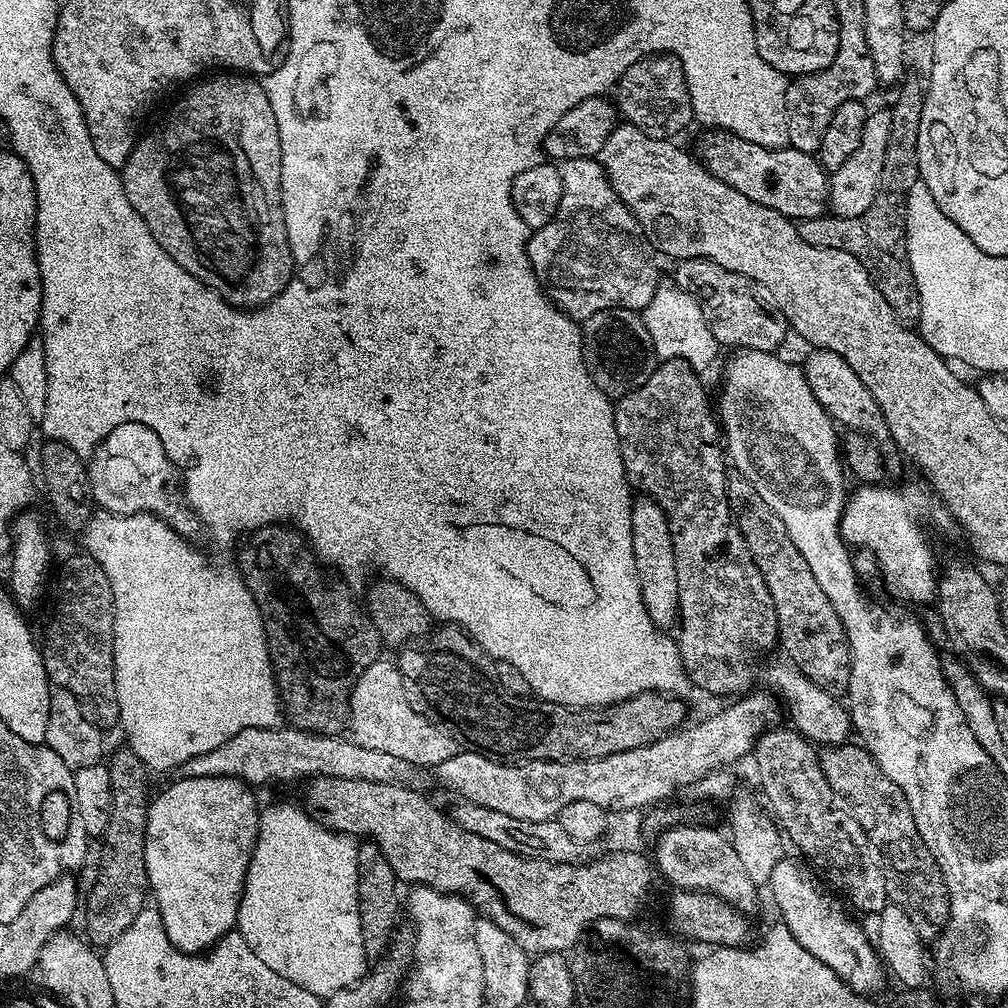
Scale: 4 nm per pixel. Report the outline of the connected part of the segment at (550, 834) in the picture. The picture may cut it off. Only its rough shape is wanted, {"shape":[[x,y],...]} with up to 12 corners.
{"shape":[[460,802],[450,815],[478,838],[559,864],[577,859],[559,819],[530,822]]}

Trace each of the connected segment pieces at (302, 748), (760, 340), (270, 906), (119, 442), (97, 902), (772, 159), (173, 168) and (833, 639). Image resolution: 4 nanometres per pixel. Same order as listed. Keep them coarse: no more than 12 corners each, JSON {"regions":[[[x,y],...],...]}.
{"regions":[[[253,726],[174,769],[249,786],[314,776],[411,785],[351,738]],[[675,265],[717,345],[775,353],[788,319],[748,276]],[[272,804],[236,928],[321,998],[366,975],[357,847]],[[153,428],[110,430],[86,463],[97,509],[168,514],[174,469]],[[121,746],[106,760],[112,808],[83,905],[107,946],[150,896],[150,770]],[[723,130],[694,152],[714,178],[793,222],[825,215],[813,153]],[[197,79],[120,180],[178,266],[251,310],[292,276],[282,142]],[[747,476],[728,506],[774,602],[778,644],[840,694],[848,632]]]}

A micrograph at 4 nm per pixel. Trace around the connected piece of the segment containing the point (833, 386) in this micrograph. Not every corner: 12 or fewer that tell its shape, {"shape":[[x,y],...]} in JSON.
{"shape":[[813,347],[806,382],[841,429],[880,448],[885,469],[902,453],[884,411],[846,358]]}

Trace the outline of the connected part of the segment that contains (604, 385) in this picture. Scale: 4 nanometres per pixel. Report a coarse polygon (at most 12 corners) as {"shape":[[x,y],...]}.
{"shape":[[643,315],[582,322],[584,364],[610,398],[642,386],[658,357]]}

